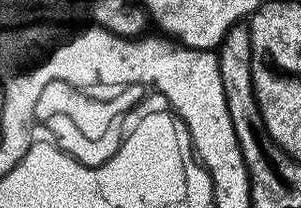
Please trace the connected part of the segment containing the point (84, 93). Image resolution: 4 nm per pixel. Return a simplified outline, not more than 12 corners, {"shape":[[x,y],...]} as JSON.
{"shape":[[141,82],[47,83],[35,124],[81,114],[91,138],[125,148],[155,111]]}

